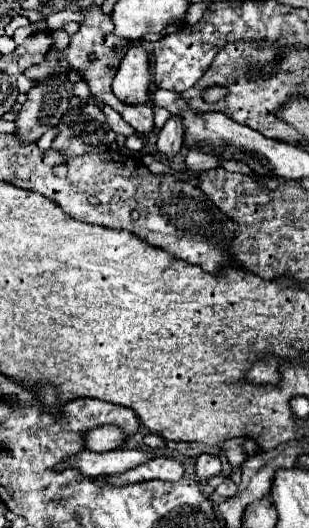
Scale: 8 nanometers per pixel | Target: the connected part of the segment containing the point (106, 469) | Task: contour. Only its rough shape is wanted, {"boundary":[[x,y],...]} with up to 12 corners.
{"boundary":[[89,449],[69,463],[89,477],[125,473],[151,459],[141,449]]}

